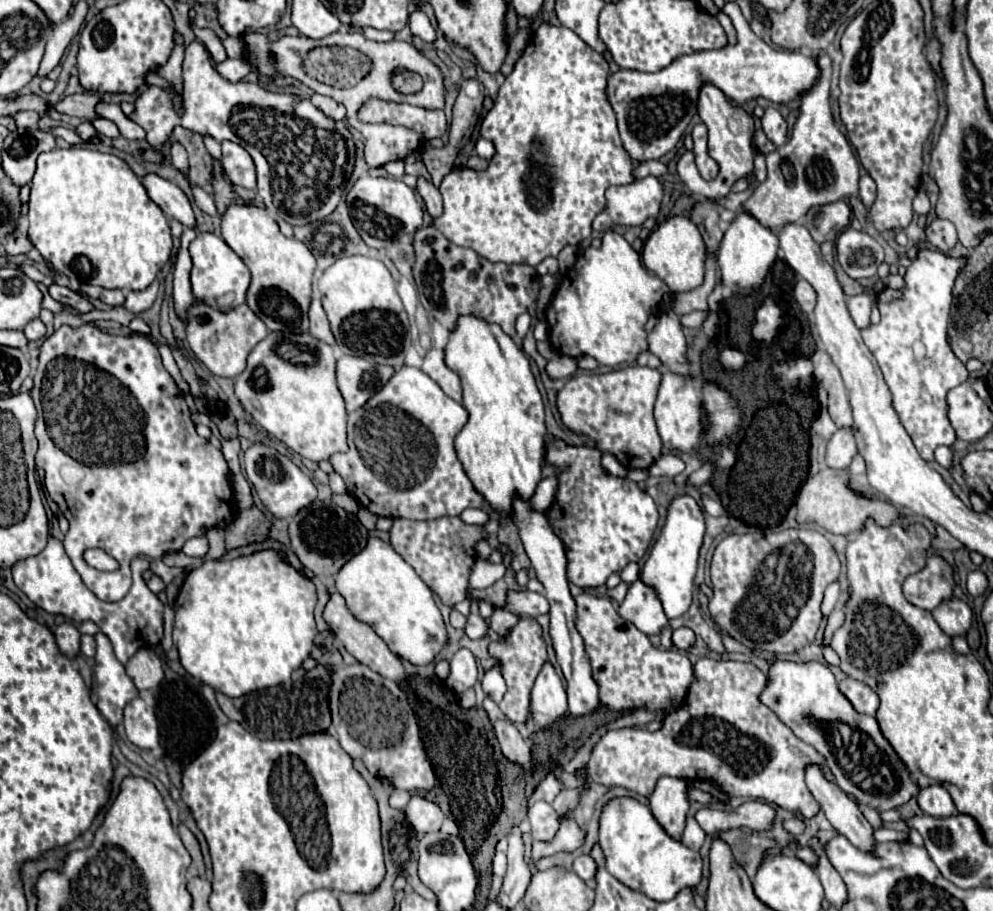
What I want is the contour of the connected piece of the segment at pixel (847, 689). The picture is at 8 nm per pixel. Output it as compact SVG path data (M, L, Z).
M847 676L845 680L839 682L839 690L853 704L853 708L857 712L875 716L877 706L879 706L879 698L877 698L877 694L865 682L859 682L859 680Z

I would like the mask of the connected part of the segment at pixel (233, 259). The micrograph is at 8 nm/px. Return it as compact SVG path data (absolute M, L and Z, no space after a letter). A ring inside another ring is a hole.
M199 232L197 238L189 244L191 254L191 292L197 298L197 302L203 302L211 308L217 308L219 312L229 312L235 306L245 302L245 294L251 282L251 274L247 264L227 246L227 242L221 236L215 236L211 232Z

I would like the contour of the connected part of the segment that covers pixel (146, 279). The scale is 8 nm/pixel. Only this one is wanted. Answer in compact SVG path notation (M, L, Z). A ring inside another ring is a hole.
M55 148L51 152L43 152L37 158L37 172L33 176L31 182L31 200L29 200L29 238L33 242L33 246L41 252L41 256L45 256L53 268L67 276L73 284L95 284L101 288L129 288L129 290L145 290L157 276L157 272L163 268L163 264L169 260L171 256L171 230L167 224L165 214L161 212L161 208L149 198L145 186L141 184L139 176L127 166L127 162L123 162L121 158L113 156L113 154L103 154L99 150L89 150L89 148Z

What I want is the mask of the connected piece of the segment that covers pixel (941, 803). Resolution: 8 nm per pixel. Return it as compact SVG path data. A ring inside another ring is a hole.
M933 784L929 788L923 788L917 794L917 804L925 814L929 814L933 818L949 818L957 812L949 792L941 784Z

